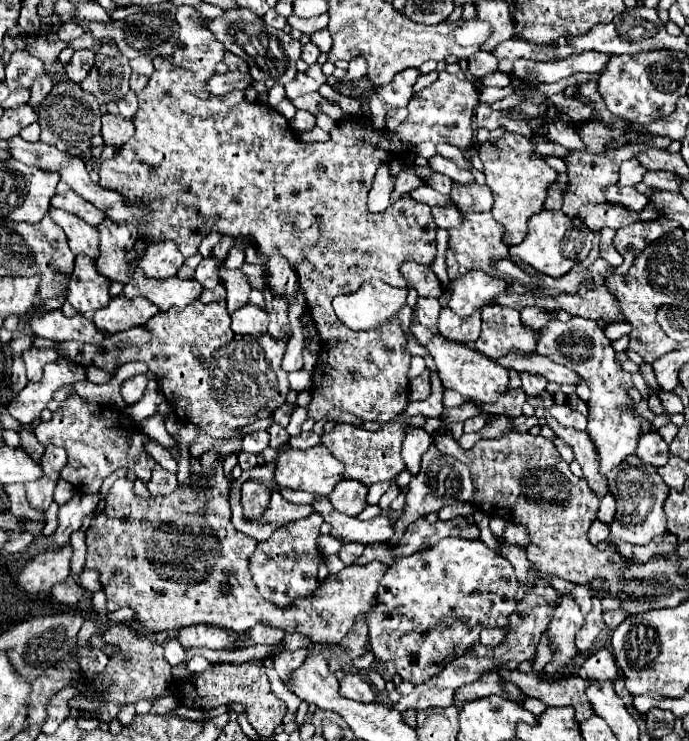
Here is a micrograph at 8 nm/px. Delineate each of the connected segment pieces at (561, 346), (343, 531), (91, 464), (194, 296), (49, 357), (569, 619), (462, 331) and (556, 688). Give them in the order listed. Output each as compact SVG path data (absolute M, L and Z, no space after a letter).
M571 317L567 323L561 323L553 319L545 329L539 329L537 333L541 333L541 337L537 337L535 351L579 373L591 389L591 397L587 401L589 407L587 433L595 441L597 451L601 455L601 475L607 475L625 457L635 453L641 435L643 417L635 409L635 399L629 393L631 389L635 389L631 373L621 367L621 361L617 361L613 341L605 337L597 321L585 317Z
M317 495L311 505L315 511L323 513L325 521L331 525L331 535L343 541L361 541L369 545L369 543L389 541L389 537L393 537L393 523L385 515L377 515L369 521L361 521L357 517L345 517L343 513L337 513L333 509L327 497L321 495Z
M71 395L71 397L67 397L61 403L61 407L53 413L53 417L49 421L41 421L37 425L37 429L33 431L43 447L47 447L51 443L65 447L67 465L65 465L65 469L61 470L61 478L73 485L76 490L78 490L78 485L80 485L79 490L83 491L83 493L99 493L99 487L101 487L103 479L107 475L111 475L113 471L117 471L117 469L131 469L137 475L137 479L143 481L145 485L151 479L151 471L155 467L155 461L145 451L145 445L147 445L149 437L145 433L137 431L133 423L127 423L119 415L115 417L115 411L117 409L111 409L111 407L105 407L105 405L91 405L91 403L81 401L81 397L77 397L77 395Z
M137 267L133 273L133 279L125 285L125 297L145 297L151 303L155 303L161 311L167 311L169 307L185 309L185 305L199 299L199 293L205 287L199 285L199 281L183 281L179 277L169 277L169 281L153 281L145 277L143 269Z
M31 347L27 351L23 351L23 361L27 367L27 379L29 381L41 381L43 375L43 365L49 361L55 361L59 355L53 349L37 349Z
M563 595L561 605L555 609L553 619L547 629L547 639L549 639L549 649L553 653L551 661L545 665L545 673L555 677L559 675L567 663L571 663L577 655L575 647L575 635L577 631L585 625L585 617L579 610L579 605Z
M441 309L439 313L439 331L443 337L451 341L461 341L461 343L473 343L479 337L481 329L481 317L479 311L469 315L469 317L457 317L451 309Z
M505 671L501 675L507 681L513 681L523 689L527 697L537 697L551 707L571 705L575 709L575 719L583 721L593 715L593 707L585 697L585 689L589 687L587 679L581 677L563 677L563 679L539 679L537 675L525 675L519 671Z

